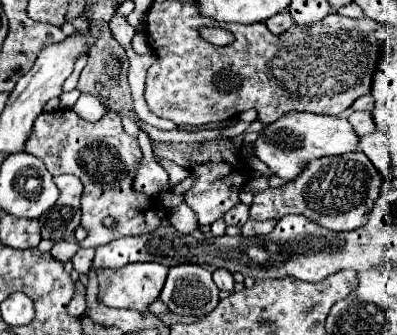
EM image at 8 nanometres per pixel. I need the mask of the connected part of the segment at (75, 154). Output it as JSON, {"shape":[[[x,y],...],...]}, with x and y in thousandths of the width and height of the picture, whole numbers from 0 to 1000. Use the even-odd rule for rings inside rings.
{"shape":[[[146,325],[131,337],[101,337],[60,445],[101,469],[126,510],[126,522],[176,516],[207,534],[212,546],[212,636],[202,672],[222,690],[222,707],[207,719],[207,737],[267,731],[297,707],[317,701],[363,701],[393,690],[398,678],[423,678],[423,630],[403,612],[398,588],[348,582],[332,564],[343,499],[358,475],[348,421],[307,385],[302,343],[262,343],[242,367],[202,355],[181,325]],[[287,648],[292,678],[267,684],[262,654]]]}

